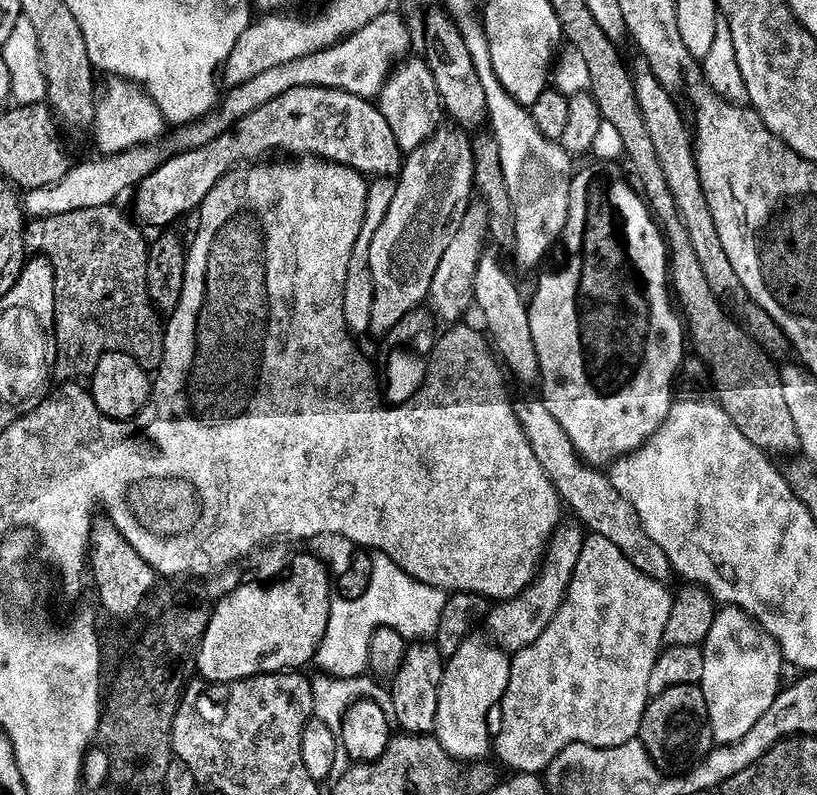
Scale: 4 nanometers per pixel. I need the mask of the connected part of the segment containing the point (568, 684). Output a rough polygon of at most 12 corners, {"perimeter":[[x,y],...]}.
{"perimeter":[[609,536],[511,657],[494,748],[636,740],[673,593]]}

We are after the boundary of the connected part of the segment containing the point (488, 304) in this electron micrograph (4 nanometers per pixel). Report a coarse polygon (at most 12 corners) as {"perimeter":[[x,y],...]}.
{"perimeter":[[481,257],[473,297],[505,367],[540,377],[527,301],[501,266]]}

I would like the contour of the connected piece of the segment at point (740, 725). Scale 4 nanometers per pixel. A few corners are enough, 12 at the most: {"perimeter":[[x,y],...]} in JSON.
{"perimeter":[[740,606],[704,639],[710,732],[736,744],[774,706],[786,669]]}

